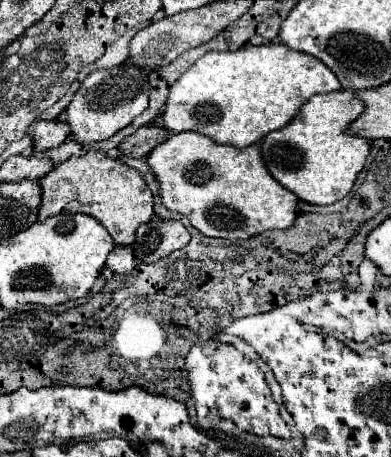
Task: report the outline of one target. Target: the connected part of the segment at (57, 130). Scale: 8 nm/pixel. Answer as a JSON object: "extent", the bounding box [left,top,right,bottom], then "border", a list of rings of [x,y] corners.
{"extent":[33,120,69,152],"border":[[[63,120],[37,122],[35,132],[33,132],[33,144],[35,144],[35,150],[45,152],[65,142],[67,136],[69,136],[69,124],[65,124]]]}

